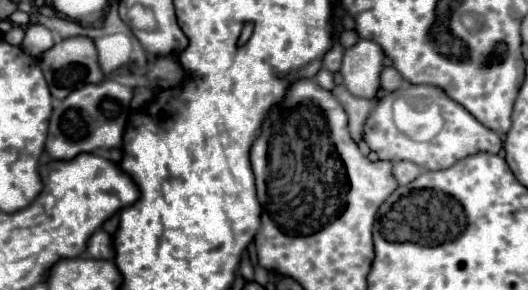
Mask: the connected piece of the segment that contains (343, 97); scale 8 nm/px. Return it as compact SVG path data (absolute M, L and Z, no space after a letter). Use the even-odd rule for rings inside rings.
M340 84L332 90L332 94L338 98L338 102L344 106L346 114L348 114L348 128L350 128L350 136L354 138L354 142L358 144L362 140L362 126L364 126L364 118L370 114L372 110L372 102L364 100L364 98L356 98L352 94L348 94L348 90Z

